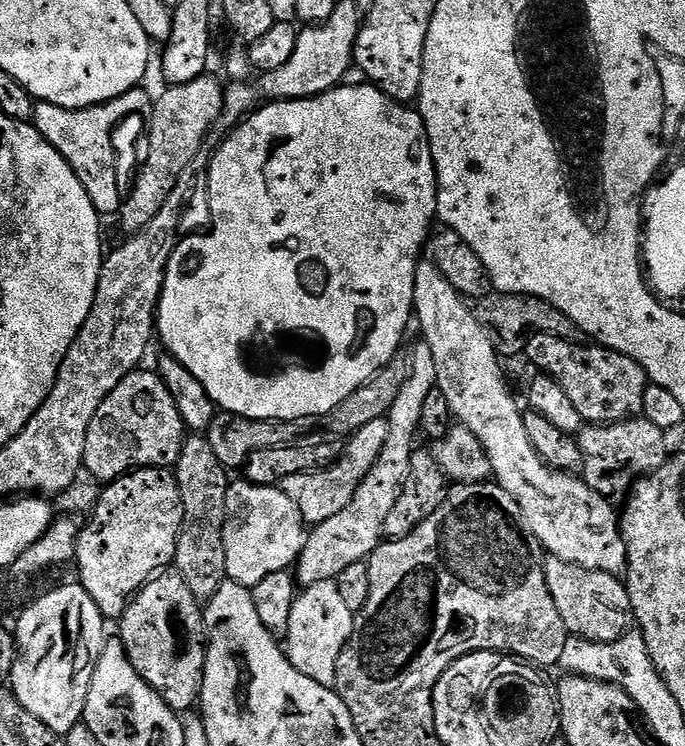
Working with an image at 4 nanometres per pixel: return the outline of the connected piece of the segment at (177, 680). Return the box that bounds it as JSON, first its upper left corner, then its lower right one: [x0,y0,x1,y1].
[118,570,206,714]

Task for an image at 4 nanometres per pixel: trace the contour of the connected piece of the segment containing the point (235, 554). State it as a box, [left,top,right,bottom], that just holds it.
[224,478,308,588]

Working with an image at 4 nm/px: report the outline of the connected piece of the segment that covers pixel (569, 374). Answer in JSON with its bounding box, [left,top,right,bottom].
[523,334,650,424]

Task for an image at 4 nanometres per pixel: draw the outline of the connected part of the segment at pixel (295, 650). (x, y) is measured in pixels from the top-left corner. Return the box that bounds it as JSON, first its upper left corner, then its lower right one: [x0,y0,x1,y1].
[286,580,354,689]

